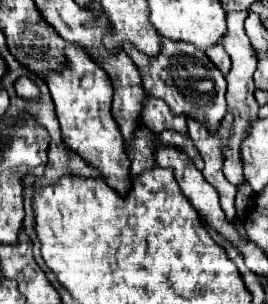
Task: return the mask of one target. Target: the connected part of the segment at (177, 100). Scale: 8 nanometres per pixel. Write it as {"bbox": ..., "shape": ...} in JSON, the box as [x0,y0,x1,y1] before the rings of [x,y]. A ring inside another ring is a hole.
{"bbox":[122,39,226,129],"shape":[[[162,39],[162,49],[156,57],[138,53],[132,43],[124,43],[122,49],[136,63],[142,77],[142,87],[148,95],[166,101],[176,115],[190,115],[202,121],[208,129],[218,127],[218,121],[226,113],[226,79],[204,51],[198,51],[192,43],[172,39]]]}

